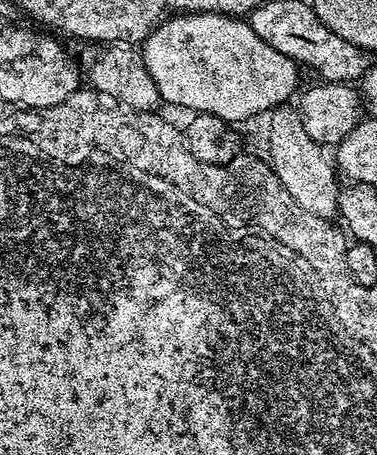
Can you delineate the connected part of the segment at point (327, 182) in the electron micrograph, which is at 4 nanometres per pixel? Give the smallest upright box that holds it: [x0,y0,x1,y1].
[268,106,340,219]

